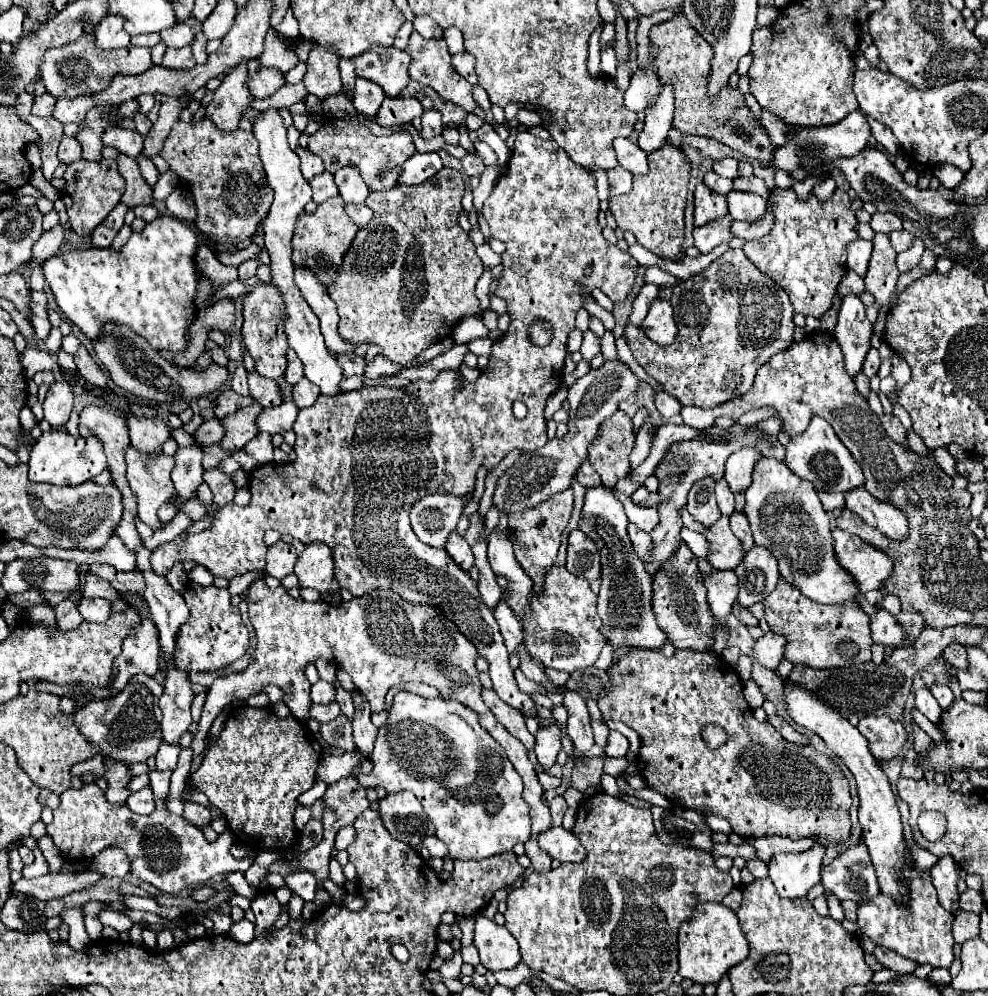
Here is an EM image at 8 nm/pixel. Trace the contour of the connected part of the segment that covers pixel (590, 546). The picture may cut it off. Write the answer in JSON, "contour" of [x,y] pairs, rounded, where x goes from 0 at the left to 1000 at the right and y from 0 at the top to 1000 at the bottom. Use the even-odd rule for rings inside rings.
{"contour":[[[586,531],[576,535],[576,547],[574,547],[574,573],[580,573],[580,577],[588,577],[594,583],[600,583],[608,577],[608,565],[602,545]]]}

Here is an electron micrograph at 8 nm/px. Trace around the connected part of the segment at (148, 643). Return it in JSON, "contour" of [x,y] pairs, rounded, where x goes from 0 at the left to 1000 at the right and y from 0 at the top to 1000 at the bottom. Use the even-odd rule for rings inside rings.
{"contour":[[[145,619],[143,626],[135,630],[135,638],[127,642],[122,658],[114,664],[114,670],[118,670],[118,678],[114,678],[114,692],[122,694],[139,676],[157,678],[161,674],[161,658],[159,630],[153,621]]]}

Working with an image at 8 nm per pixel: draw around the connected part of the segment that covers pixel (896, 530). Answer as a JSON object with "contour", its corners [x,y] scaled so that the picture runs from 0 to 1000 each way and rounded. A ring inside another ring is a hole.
{"contour":[[[867,489],[859,493],[855,497],[855,503],[857,503],[857,511],[869,517],[878,527],[890,531],[902,543],[914,543],[920,537],[916,515],[896,503],[892,505],[890,501],[880,497],[878,491]]]}

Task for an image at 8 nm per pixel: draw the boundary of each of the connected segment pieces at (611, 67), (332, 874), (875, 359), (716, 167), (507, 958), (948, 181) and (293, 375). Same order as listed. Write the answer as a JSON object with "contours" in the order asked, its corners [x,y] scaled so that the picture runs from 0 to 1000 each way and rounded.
{"contours":[[[[612,45],[608,49],[608,67],[610,67],[610,75],[616,75],[618,79],[622,77],[624,59],[622,59],[622,51],[618,49],[618,45]]],[[[336,860],[333,867],[333,883],[342,889],[348,889],[350,883],[348,881],[346,869],[344,866]]],[[[882,348],[880,354],[878,354],[878,358],[876,358],[876,364],[873,364],[873,374],[876,374],[878,379],[884,379],[884,377],[888,374],[888,370],[890,370],[890,364],[892,364],[890,352]]],[[[728,160],[722,164],[722,172],[730,178],[736,178],[736,180],[744,180],[746,178],[746,160]]],[[[491,919],[481,921],[479,949],[485,955],[487,969],[499,977],[507,973],[519,973],[527,965],[521,941]]],[[[948,166],[944,176],[952,182],[952,186],[965,190],[969,184],[973,184],[973,180],[977,178],[975,172],[971,172],[969,168],[963,168],[963,166]]],[[[297,350],[290,352],[290,362],[293,362],[293,366],[290,366],[290,372],[288,372],[288,383],[290,383],[293,387],[299,387],[299,385],[307,379],[307,364],[305,364],[305,360],[299,356]]]]}

